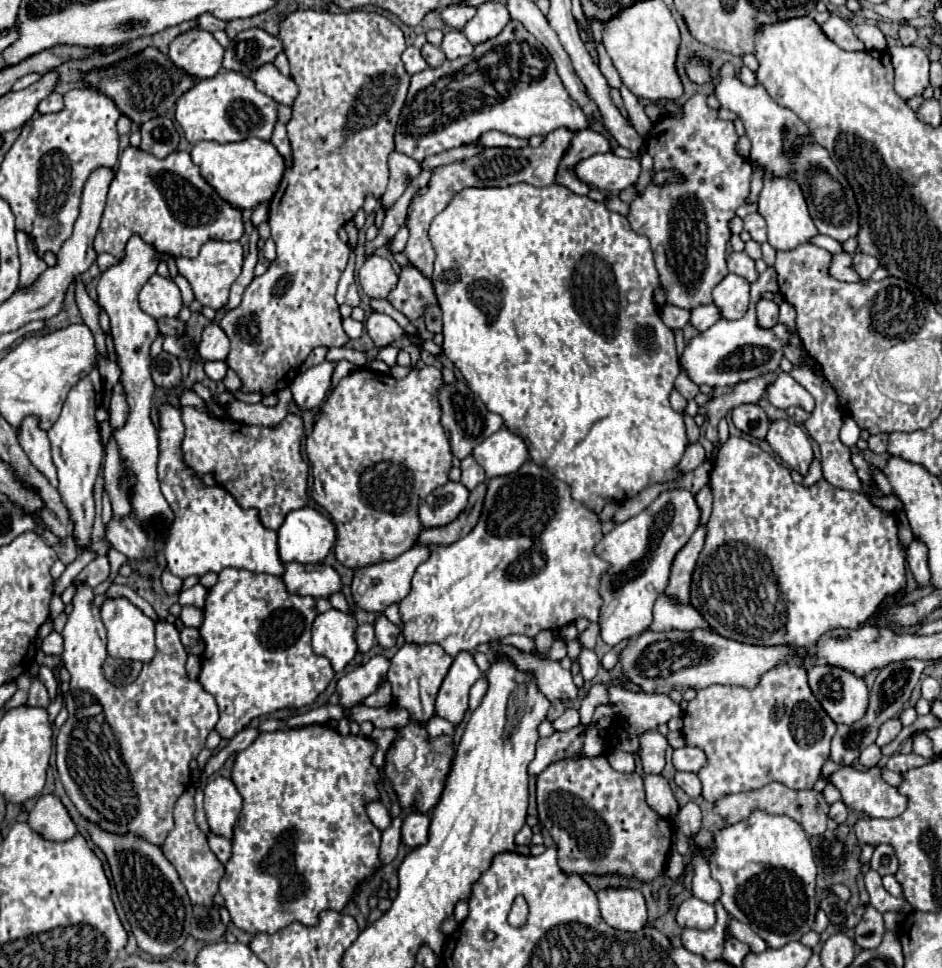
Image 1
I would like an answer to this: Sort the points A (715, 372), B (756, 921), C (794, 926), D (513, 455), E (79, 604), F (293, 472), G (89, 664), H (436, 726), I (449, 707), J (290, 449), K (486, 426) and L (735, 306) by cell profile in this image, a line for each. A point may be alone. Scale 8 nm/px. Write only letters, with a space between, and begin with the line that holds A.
A
B C
D
E G
F J
H
I
K
L

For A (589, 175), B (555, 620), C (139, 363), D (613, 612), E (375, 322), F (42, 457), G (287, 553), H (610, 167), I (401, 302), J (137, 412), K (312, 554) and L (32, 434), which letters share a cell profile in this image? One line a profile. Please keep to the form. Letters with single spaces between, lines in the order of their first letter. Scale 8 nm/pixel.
A H
B
C J
D
E
F L
G K
I

